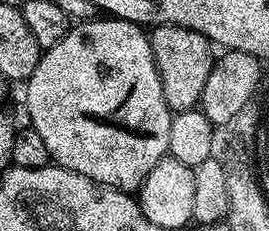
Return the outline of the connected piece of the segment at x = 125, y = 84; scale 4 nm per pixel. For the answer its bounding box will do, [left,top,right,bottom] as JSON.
[25,19,173,191]

